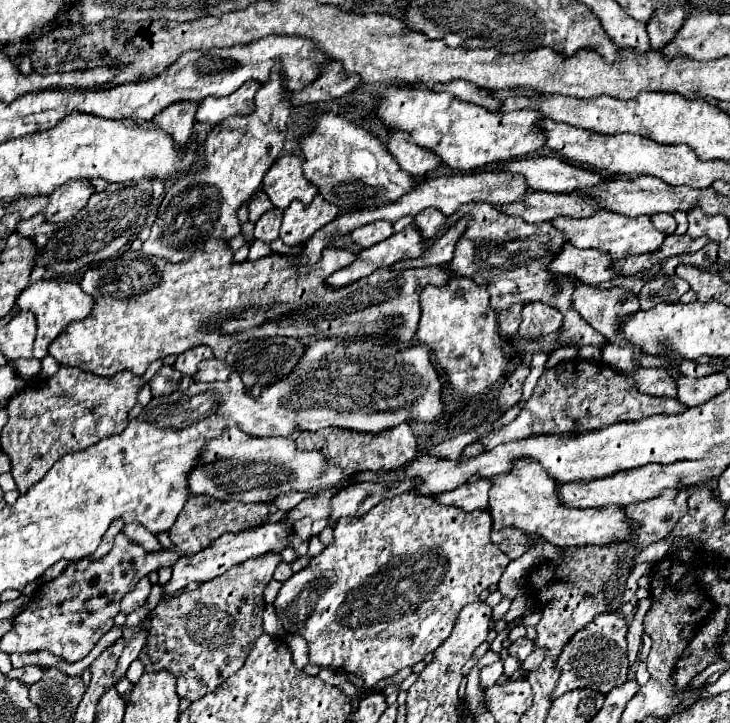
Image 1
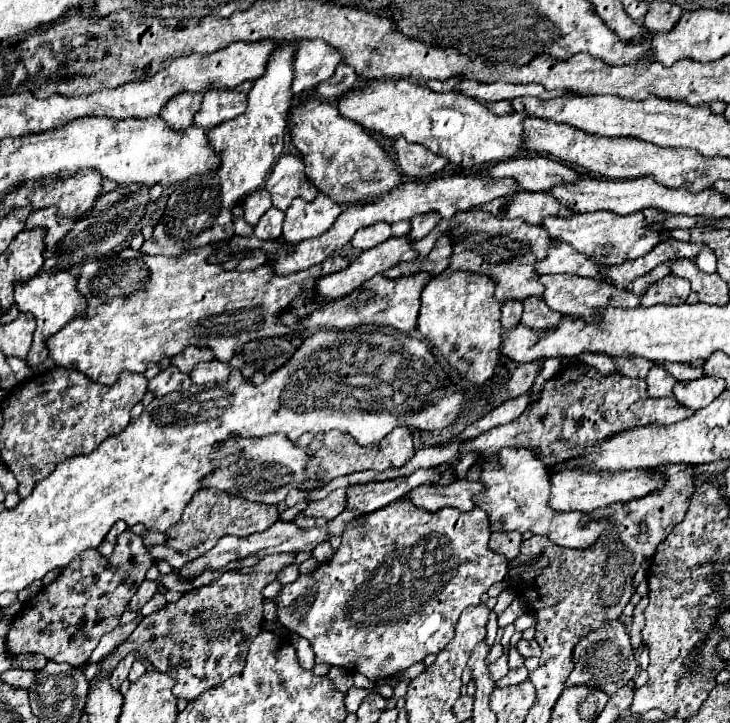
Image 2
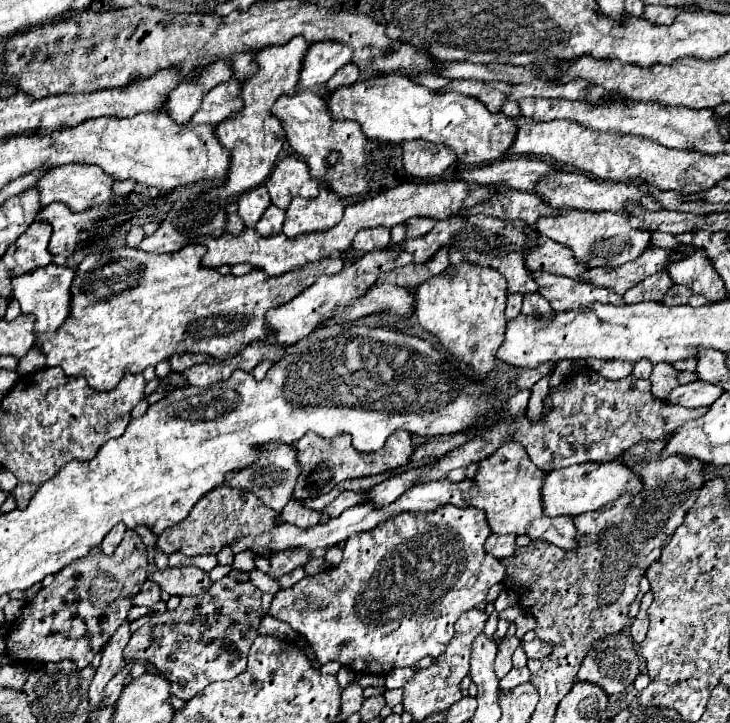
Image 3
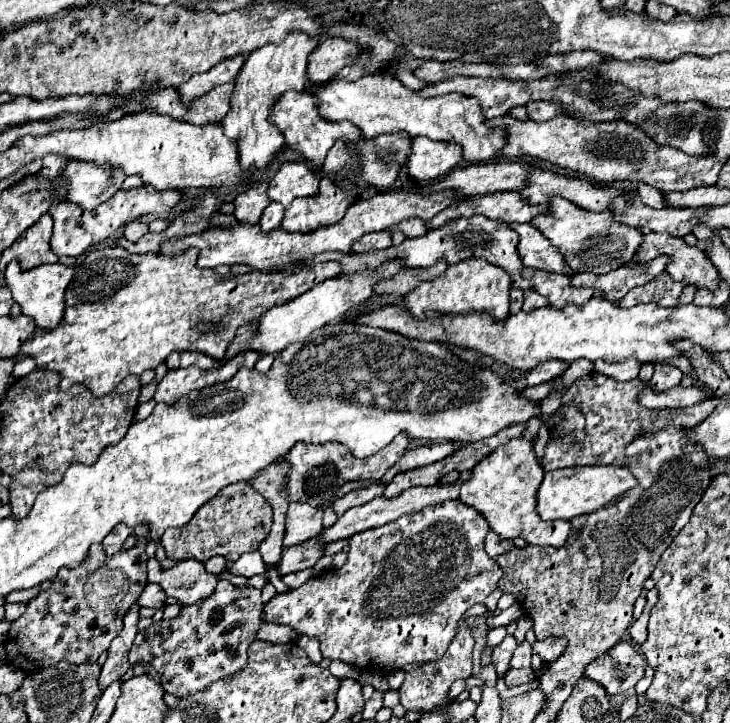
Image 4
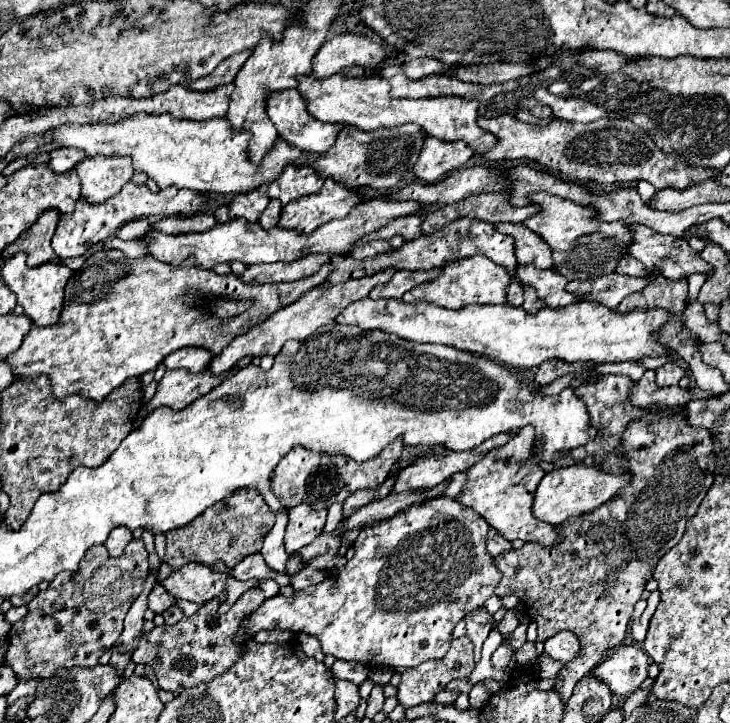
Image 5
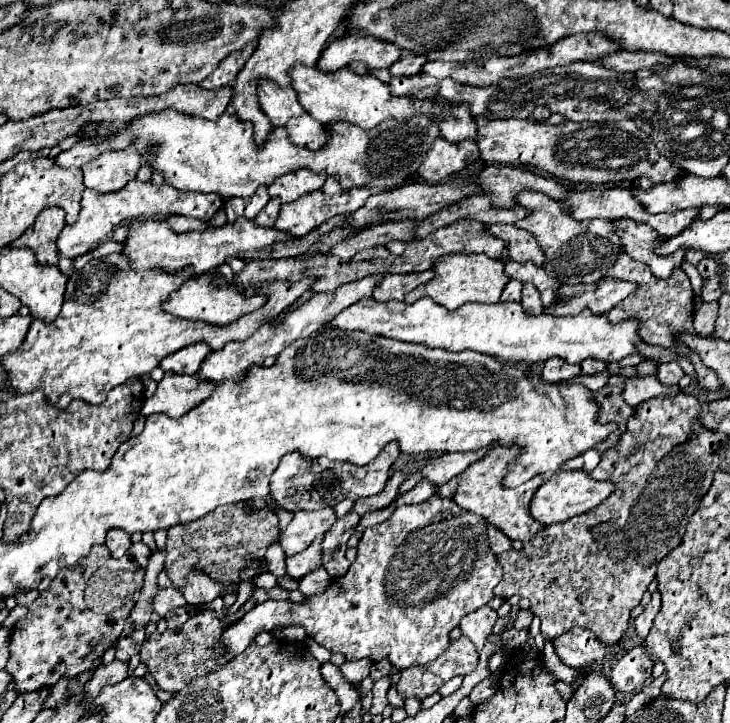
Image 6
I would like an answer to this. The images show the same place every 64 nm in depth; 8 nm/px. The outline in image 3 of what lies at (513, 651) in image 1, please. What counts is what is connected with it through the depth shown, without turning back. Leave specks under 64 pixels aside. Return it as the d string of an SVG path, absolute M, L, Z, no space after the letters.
M532 640L532 642L522 642L522 648L524 648L524 652L526 652L526 656L528 658L544 658L546 654L550 654L550 646L546 644L546 642L542 642L542 640Z

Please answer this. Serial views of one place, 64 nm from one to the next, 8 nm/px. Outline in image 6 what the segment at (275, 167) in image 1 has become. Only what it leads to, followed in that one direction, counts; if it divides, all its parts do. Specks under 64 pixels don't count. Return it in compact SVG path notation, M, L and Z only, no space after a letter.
M304 168L304 170L288 172L280 178L276 178L276 182L272 186L268 186L268 194L280 198L282 202L294 202L302 194L318 190L324 184L324 180L326 180L324 172L316 174L316 172Z

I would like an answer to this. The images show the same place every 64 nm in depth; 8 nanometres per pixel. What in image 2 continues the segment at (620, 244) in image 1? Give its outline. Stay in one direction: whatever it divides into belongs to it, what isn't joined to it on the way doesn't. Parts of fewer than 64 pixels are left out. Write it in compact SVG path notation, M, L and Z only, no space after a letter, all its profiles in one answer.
M590 212L590 214L574 214L572 218L560 218L550 216L542 222L542 226L548 230L548 234L556 240L572 244L578 252L610 266L610 264L622 264L624 260L638 258L648 254L658 244L658 232L652 230L646 224L646 218L642 212L620 216L612 212Z

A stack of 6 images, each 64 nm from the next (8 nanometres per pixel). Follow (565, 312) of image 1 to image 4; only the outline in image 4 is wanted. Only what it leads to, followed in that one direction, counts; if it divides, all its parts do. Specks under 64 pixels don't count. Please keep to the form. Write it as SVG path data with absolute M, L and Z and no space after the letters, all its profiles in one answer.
M486 216L450 220L448 224L444 224L440 228L428 230L420 238L412 238L412 240L406 238L400 246L390 246L386 250L376 250L376 252L368 252L368 254L324 252L320 256L310 256L302 264L318 264L318 262L326 262L326 260L336 260L336 262L342 264L342 274L348 274L348 272L358 272L358 270L364 270L364 268L376 268L384 260L390 260L390 258L404 258L406 266L424 268L424 266L434 264L438 258L444 258L448 264L456 264L460 260L468 260L470 256L472 258L484 258L490 264L504 268L510 274L510 280L512 280L514 288L520 288L520 290L530 290L532 288L532 282L522 278L522 262L520 262L520 256L516 252L516 230L510 224L504 224L500 220L490 220Z

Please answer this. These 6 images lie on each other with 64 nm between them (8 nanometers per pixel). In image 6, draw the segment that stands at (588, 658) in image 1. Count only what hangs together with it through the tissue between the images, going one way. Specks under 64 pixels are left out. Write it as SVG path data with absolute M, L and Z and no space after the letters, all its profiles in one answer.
M636 646L624 652L620 658L612 660L606 676L616 692L630 694L644 686L644 682L652 674L652 666L654 660L648 650L644 646Z

